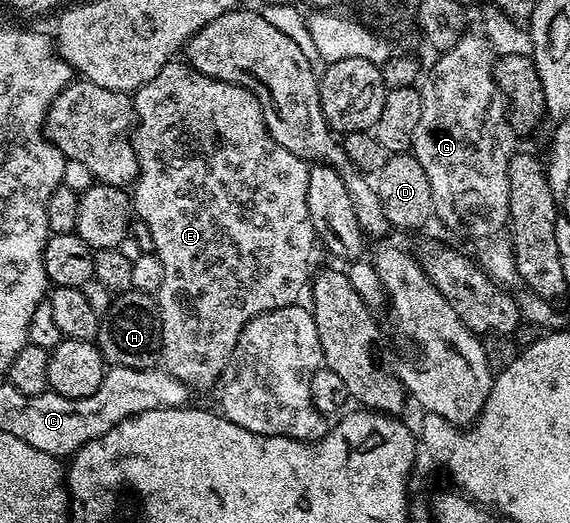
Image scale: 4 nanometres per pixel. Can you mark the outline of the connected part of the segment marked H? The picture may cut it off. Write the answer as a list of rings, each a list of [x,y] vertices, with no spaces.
[[[134,290],[116,295],[99,321],[97,347],[108,365],[117,368],[156,367],[163,350],[158,299],[152,293]]]

